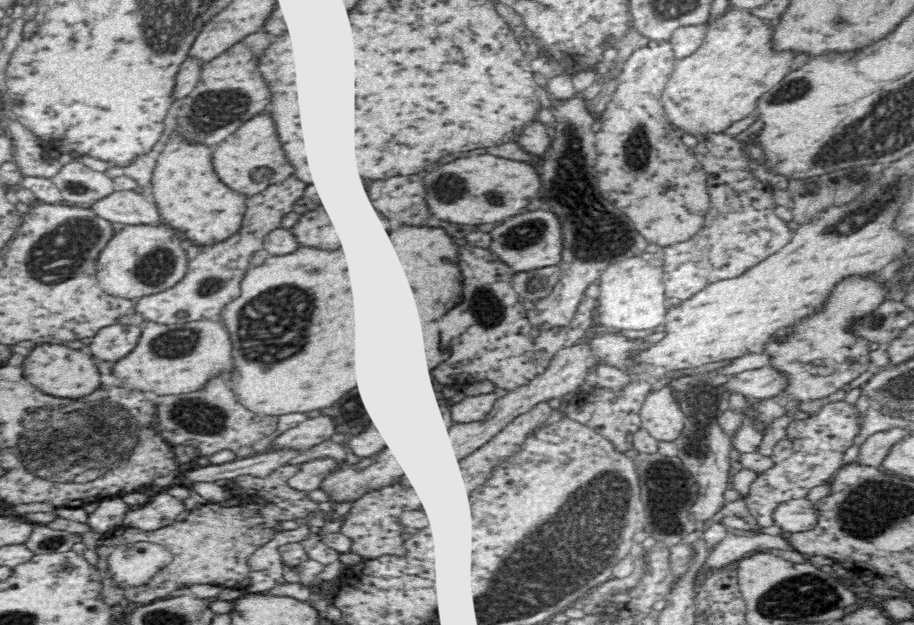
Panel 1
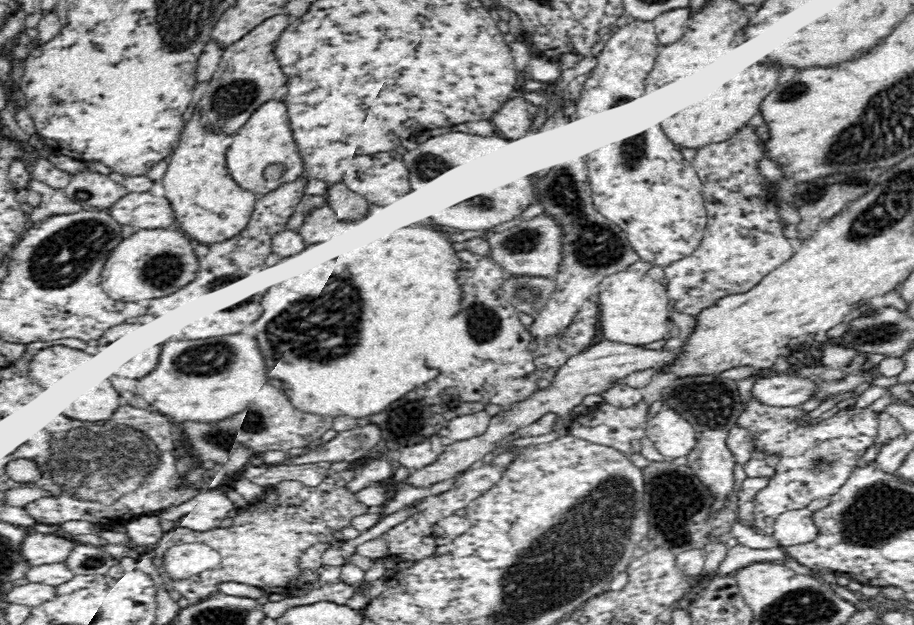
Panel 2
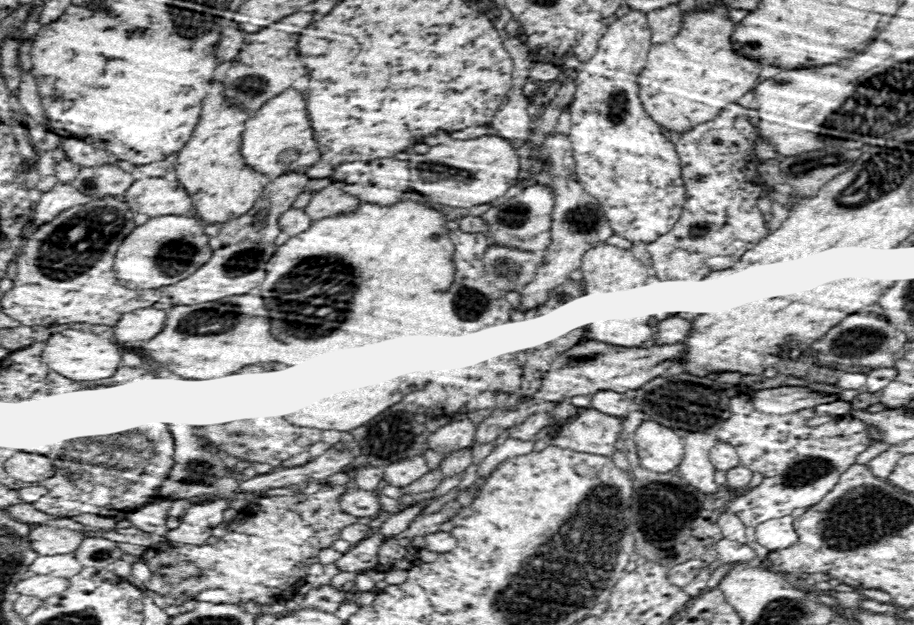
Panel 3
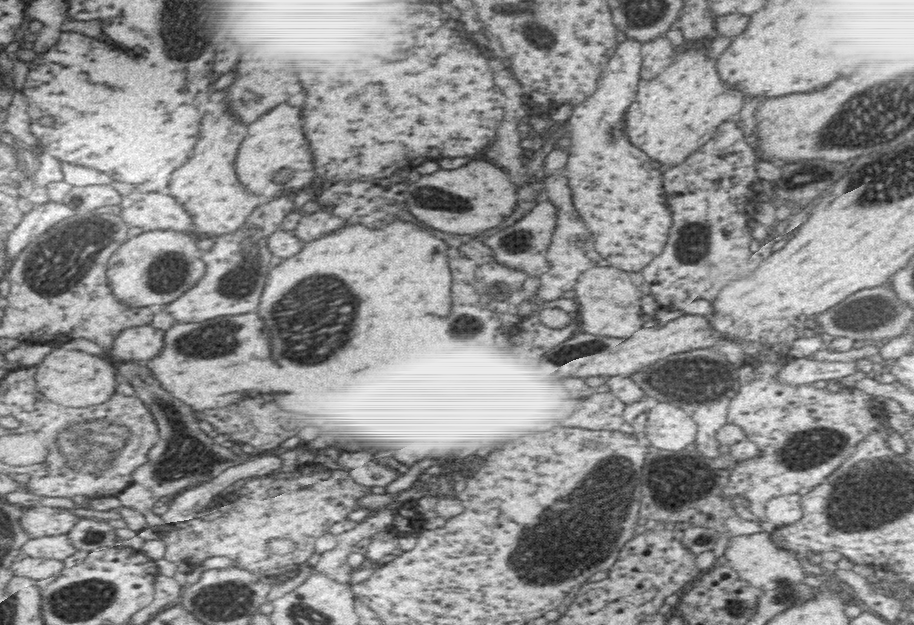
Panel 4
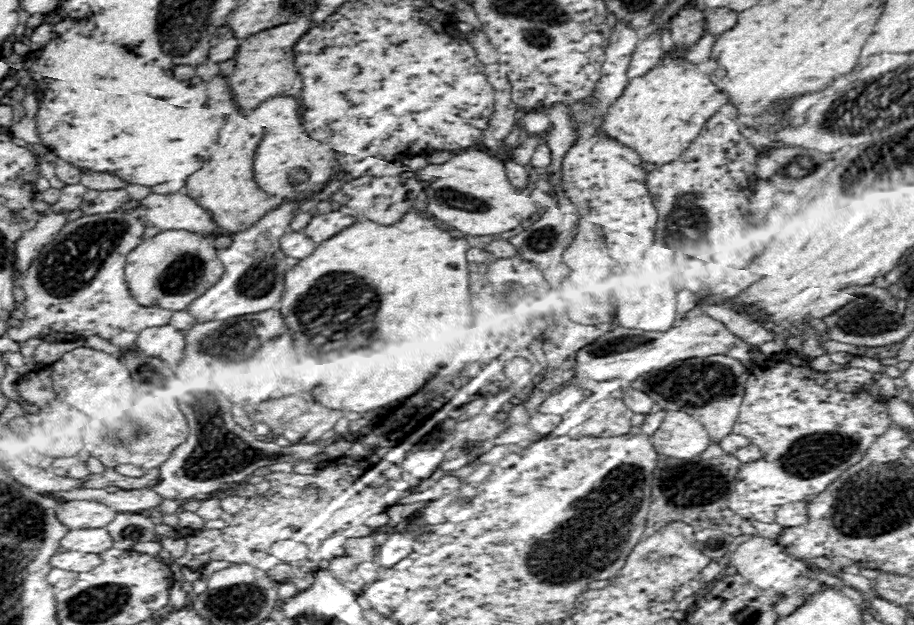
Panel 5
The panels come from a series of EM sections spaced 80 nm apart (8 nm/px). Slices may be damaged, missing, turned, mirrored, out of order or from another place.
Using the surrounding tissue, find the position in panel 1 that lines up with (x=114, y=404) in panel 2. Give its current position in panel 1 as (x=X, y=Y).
(x=98, y=384)

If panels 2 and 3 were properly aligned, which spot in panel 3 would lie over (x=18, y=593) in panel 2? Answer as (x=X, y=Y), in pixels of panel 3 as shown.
(x=19, y=586)

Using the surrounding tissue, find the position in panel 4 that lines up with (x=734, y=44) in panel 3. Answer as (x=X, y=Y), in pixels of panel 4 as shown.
(x=726, y=68)

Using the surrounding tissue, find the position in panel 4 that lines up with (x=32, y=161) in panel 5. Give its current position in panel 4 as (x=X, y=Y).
(x=19, y=162)

